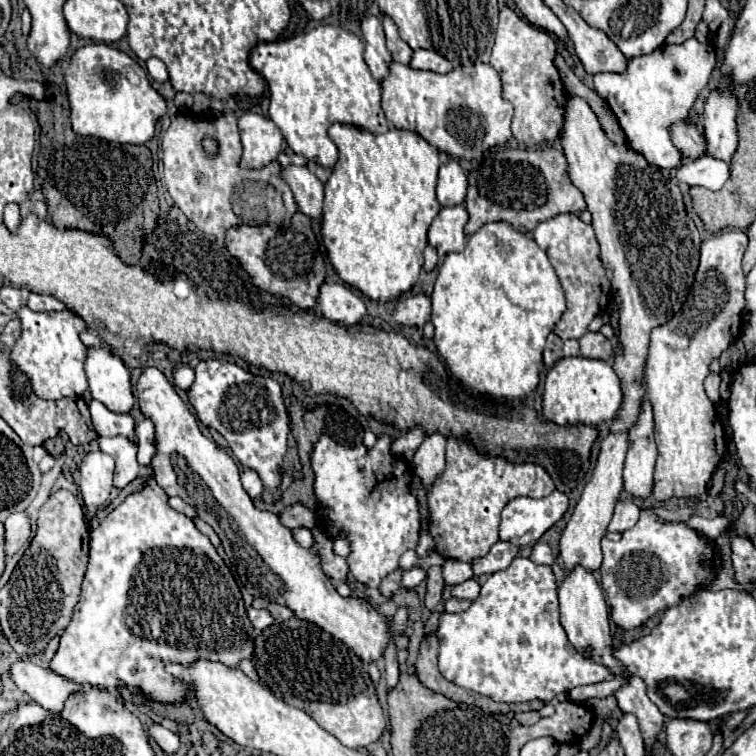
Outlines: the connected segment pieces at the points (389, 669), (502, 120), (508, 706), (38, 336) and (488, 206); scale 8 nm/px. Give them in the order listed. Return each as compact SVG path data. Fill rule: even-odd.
M390 645L384 653L384 663L386 663L386 691L394 689L394 685L398 683L398 661L396 661L396 647Z
M392 63L392 75L382 83L382 109L396 129L412 131L438 151L458 159L476 159L486 149L504 145L512 139L510 121L514 107L502 99L500 75L488 63L472 67L460 65L444 75Z
M426 635L424 641L420 643L420 653L414 665L414 673L420 679L420 683L436 693L442 693L444 697L456 701L456 703L466 703L466 705L476 705L482 711L488 713L518 713L518 711L532 711L532 703L496 703L490 701L490 697L482 697L480 693L462 689L442 677L438 671L438 639L436 635Z
M22 307L18 317L22 321L22 335L12 349L12 361L28 375L34 393L42 399L80 397L88 389L84 373L88 347L80 341L80 333L86 329L86 323L72 311L36 313L28 307Z
M496 147L484 153L484 161L480 163L478 169L474 169L468 175L468 195L466 195L466 211L470 215L466 223L466 235L476 233L482 225L492 223L492 221L504 221L516 231L530 233L538 223L552 219L554 215L560 213L578 213L586 209L586 201L580 189L574 187L568 175L568 165L564 153L558 149L506 149L506 147Z

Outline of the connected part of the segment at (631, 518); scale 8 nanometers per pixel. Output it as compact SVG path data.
M620 499L616 503L608 531L620 531L622 533L622 531L634 527L638 521L638 515L640 515L640 509L632 503L632 499Z

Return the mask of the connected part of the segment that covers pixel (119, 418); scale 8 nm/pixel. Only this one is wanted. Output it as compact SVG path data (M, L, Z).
M90 401L88 403L90 415L92 415L92 423L98 435L106 435L106 437L128 437L132 443L138 443L136 433L134 433L134 419L128 413L112 413L110 409L106 409L100 401Z

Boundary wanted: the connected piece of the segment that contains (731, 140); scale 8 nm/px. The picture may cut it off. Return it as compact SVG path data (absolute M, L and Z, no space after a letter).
M716 89L706 101L704 109L704 139L706 155L730 161L738 145L736 129L736 97L732 91Z

